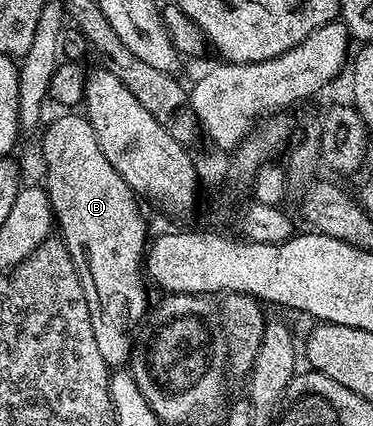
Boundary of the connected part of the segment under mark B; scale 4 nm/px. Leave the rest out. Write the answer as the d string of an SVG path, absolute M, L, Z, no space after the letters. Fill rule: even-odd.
M81 112L62 114L62 118L44 127L45 135L41 138L41 158L45 161L43 187L49 194L56 229L61 229L59 237L67 252L71 252L83 284L99 356L103 356L106 366L121 368L129 361L135 331L151 306L145 295L147 278L143 273L147 253L145 218L137 207L138 195L111 168L111 160L103 156L88 118Z

